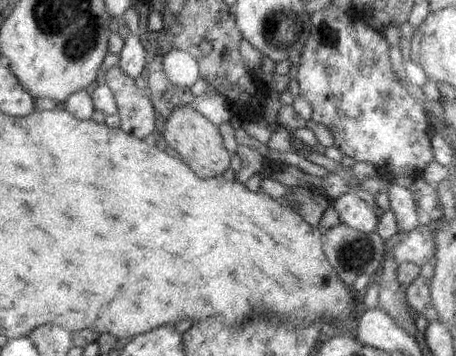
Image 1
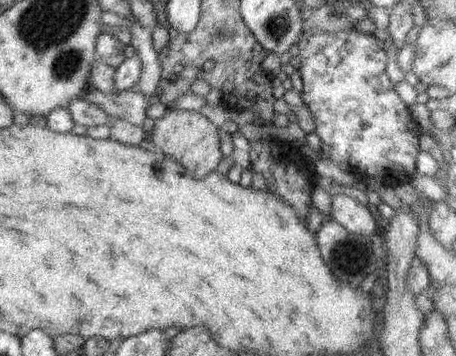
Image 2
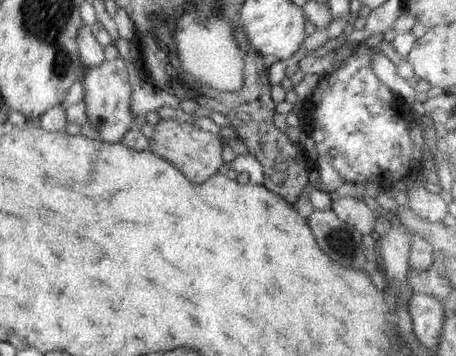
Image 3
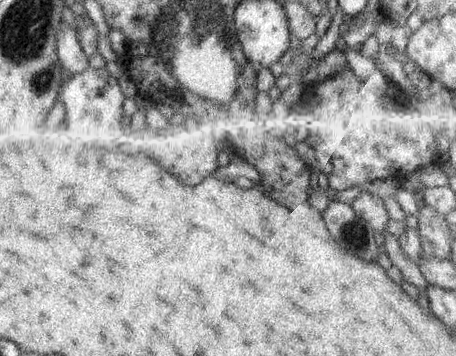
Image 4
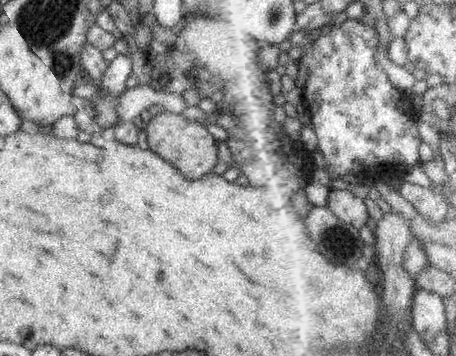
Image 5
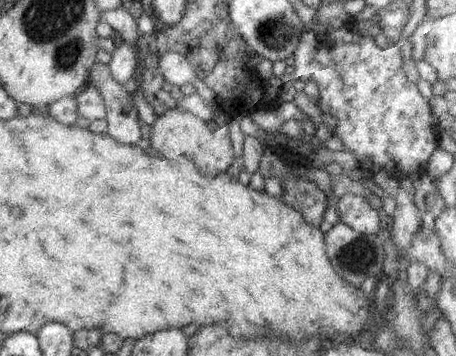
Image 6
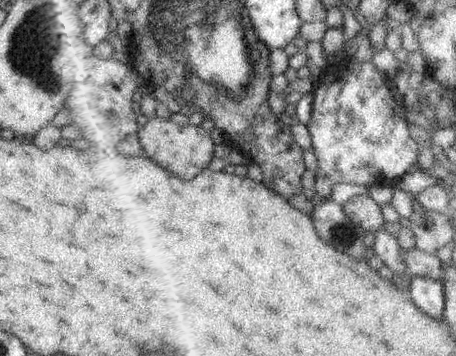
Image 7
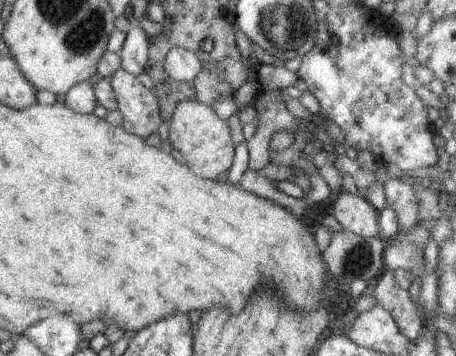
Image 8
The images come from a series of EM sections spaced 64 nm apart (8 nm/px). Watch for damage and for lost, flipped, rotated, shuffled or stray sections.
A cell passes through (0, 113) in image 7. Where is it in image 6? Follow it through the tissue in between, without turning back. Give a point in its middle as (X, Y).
(42, 50)

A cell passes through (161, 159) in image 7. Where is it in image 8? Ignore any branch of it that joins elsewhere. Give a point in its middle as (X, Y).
(204, 139)

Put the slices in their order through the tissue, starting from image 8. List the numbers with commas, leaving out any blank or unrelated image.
8, 1, 6, 2, 5, 3, 4, 7

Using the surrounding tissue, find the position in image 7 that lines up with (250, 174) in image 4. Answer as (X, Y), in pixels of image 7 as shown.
(248, 163)

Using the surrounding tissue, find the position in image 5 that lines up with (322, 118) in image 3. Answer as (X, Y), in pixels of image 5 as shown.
(320, 108)

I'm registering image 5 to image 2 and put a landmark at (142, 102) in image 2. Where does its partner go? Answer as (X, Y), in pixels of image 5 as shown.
(137, 97)

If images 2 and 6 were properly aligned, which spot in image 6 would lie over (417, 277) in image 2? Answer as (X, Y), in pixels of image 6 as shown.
(422, 272)

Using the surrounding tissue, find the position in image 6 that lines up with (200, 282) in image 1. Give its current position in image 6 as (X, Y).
(208, 283)

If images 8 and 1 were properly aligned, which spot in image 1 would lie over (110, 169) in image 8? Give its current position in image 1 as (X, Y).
(115, 168)

